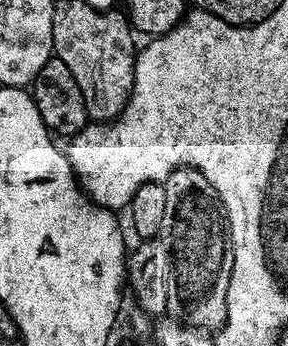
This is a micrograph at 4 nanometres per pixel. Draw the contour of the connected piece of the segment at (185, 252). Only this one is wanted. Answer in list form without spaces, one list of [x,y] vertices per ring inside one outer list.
[[[177,167],[165,176],[164,215],[160,238],[170,254],[168,301],[191,327],[217,329],[226,321],[228,281],[234,264],[226,205],[195,167]]]

